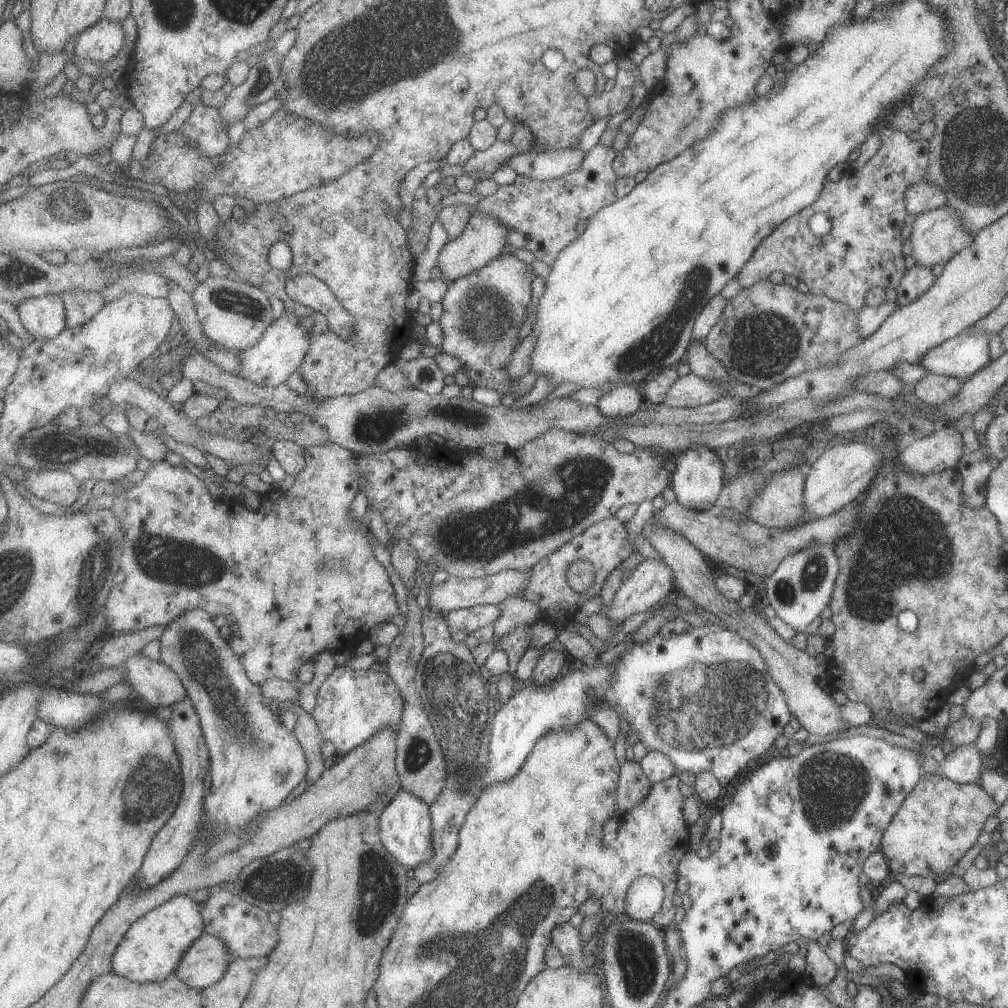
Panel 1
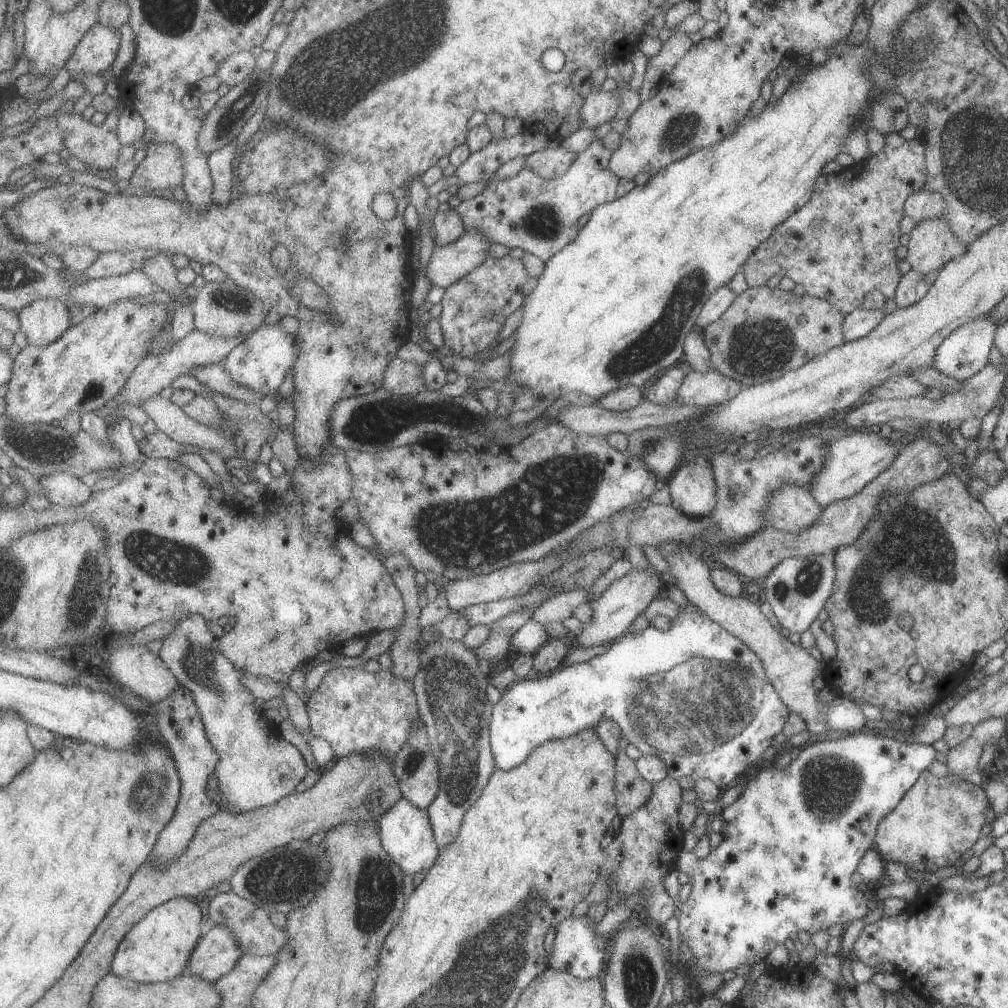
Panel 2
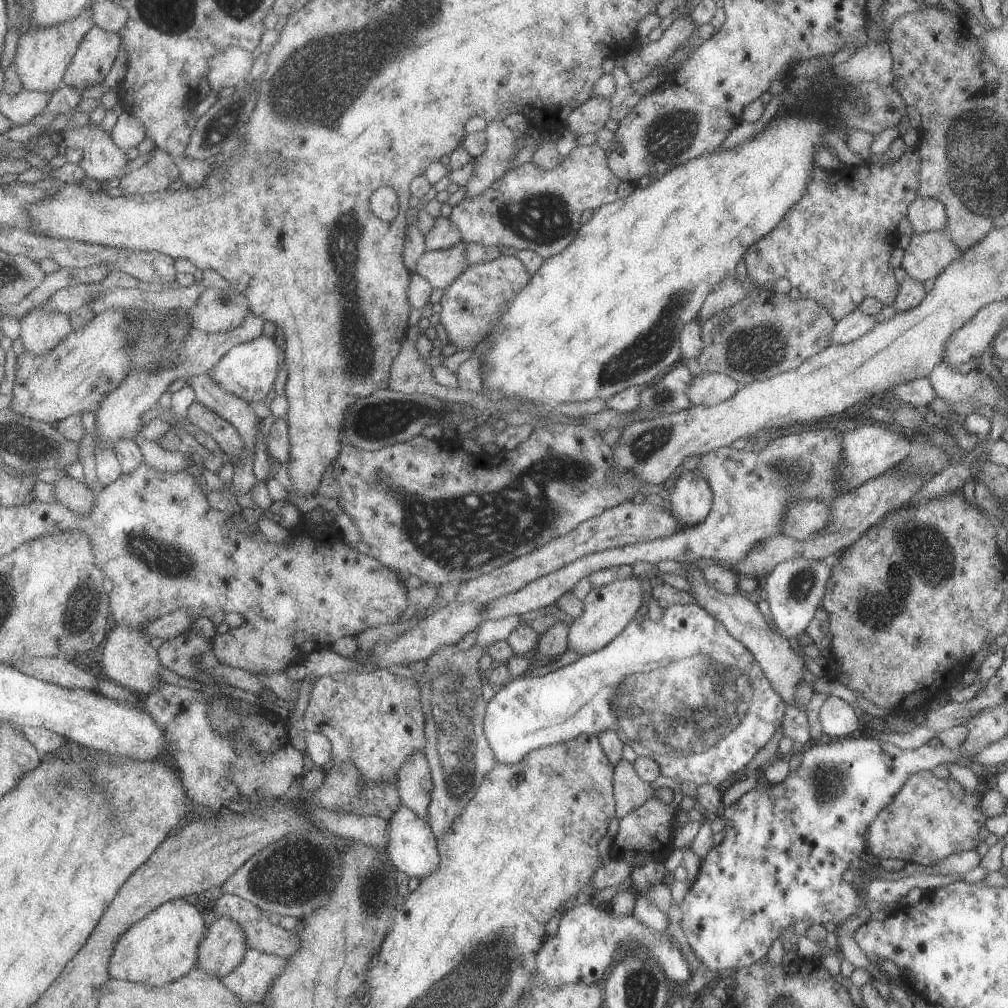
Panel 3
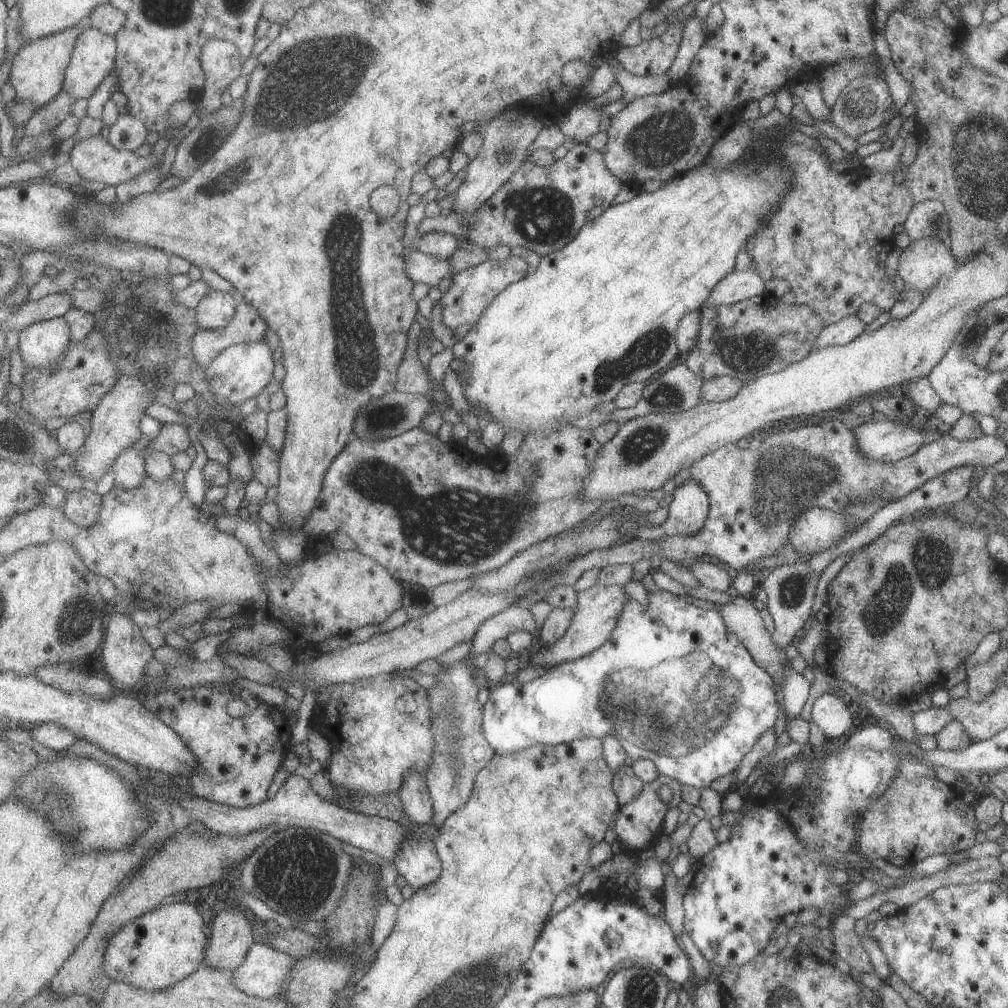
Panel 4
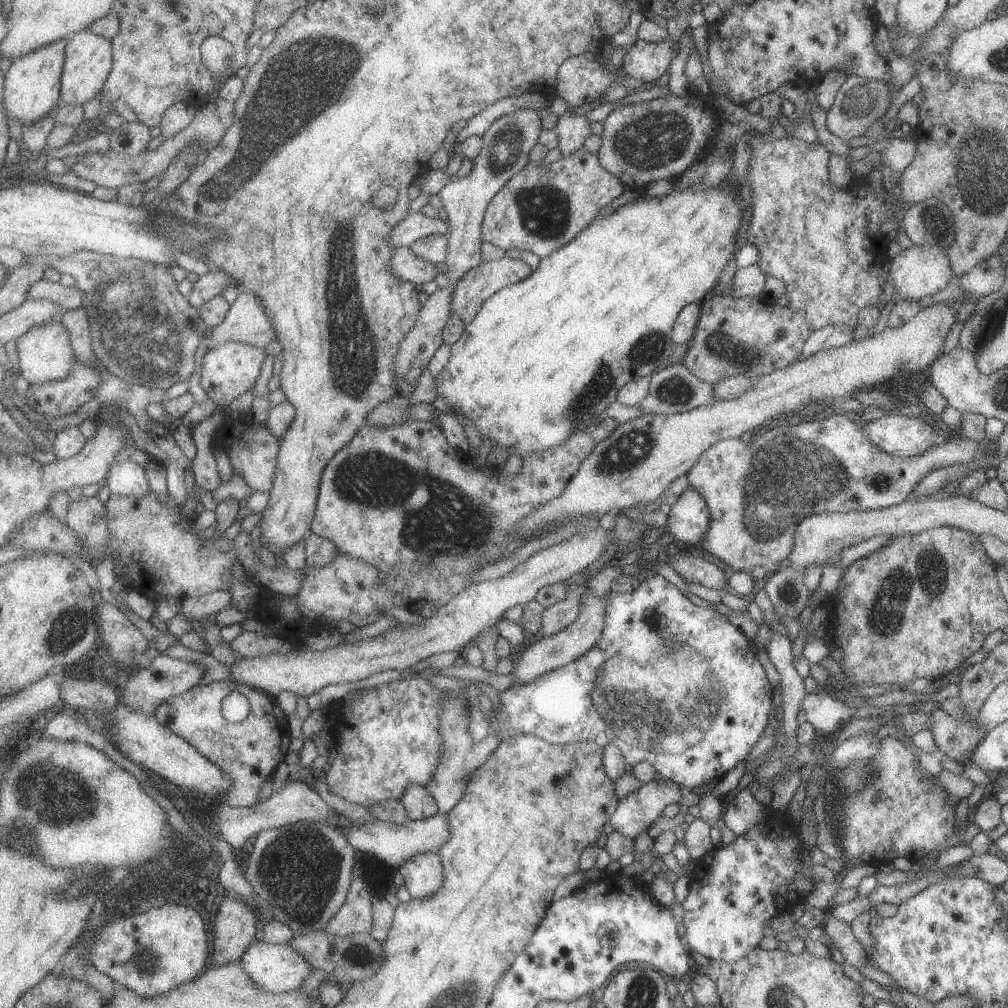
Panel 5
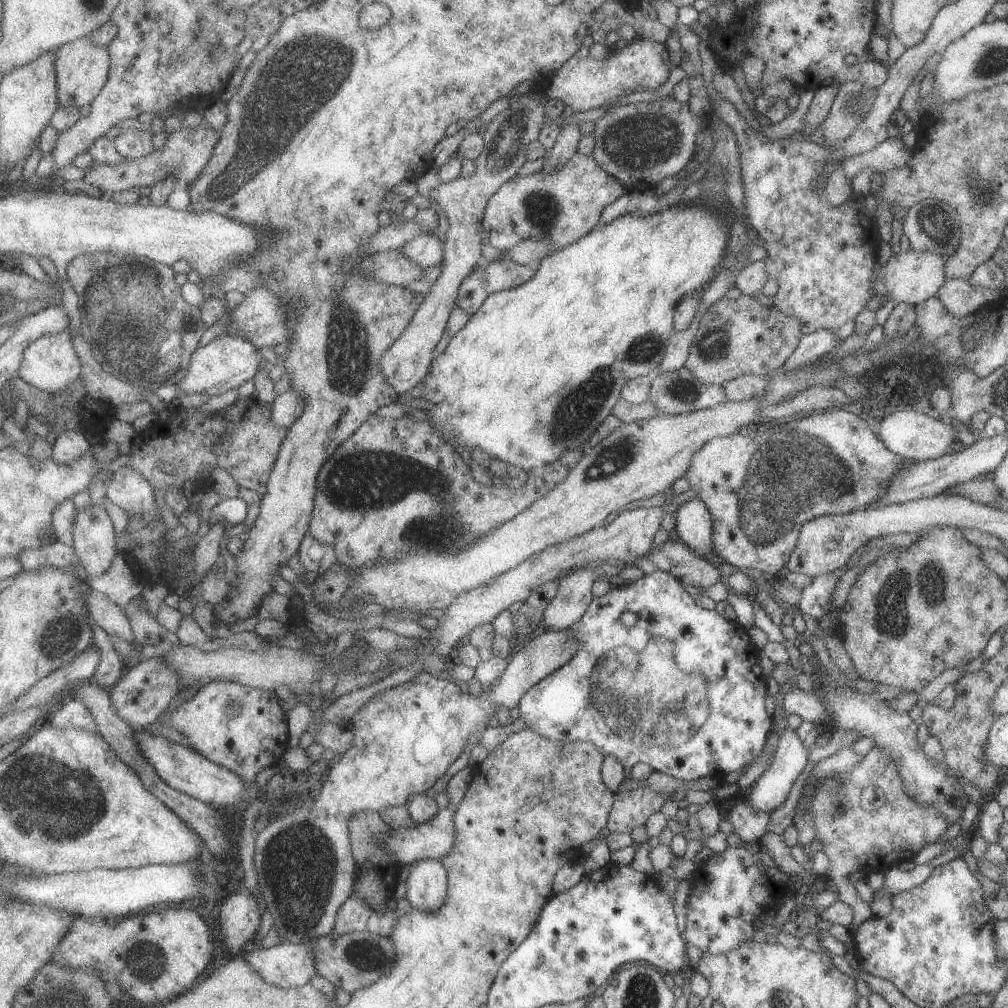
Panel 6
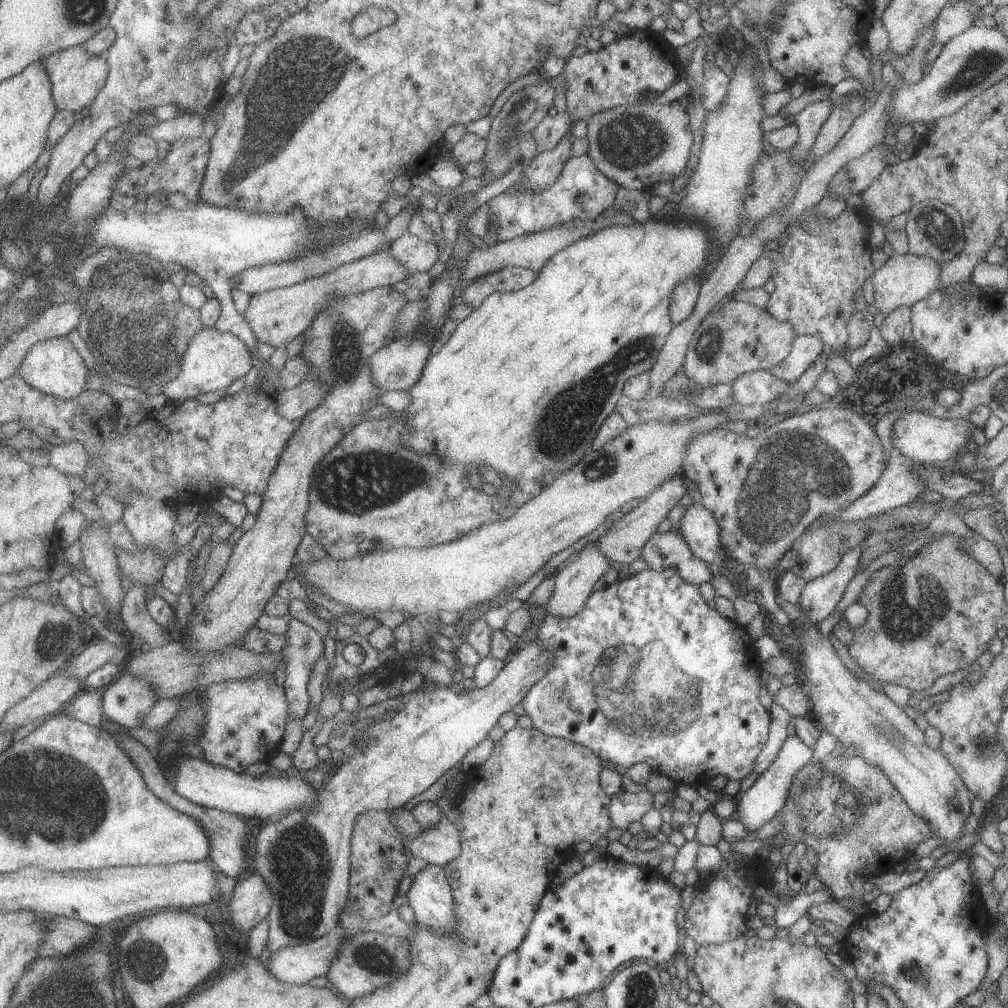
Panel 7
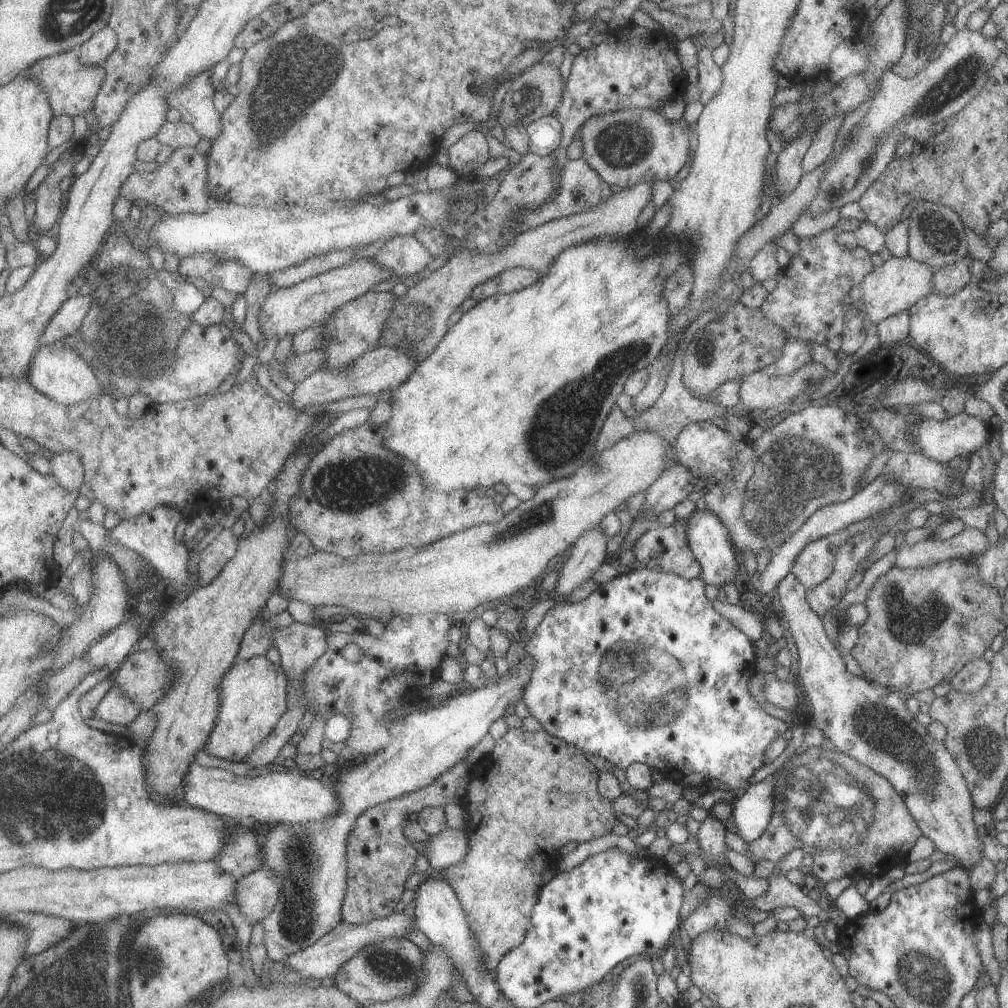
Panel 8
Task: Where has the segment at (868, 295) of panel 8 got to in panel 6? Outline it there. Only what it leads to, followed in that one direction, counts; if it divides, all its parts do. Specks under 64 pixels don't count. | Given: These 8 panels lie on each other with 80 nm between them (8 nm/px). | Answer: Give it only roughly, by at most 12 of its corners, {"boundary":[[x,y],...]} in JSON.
{"boundary":[[893,252],[877,283],[895,304],[916,305],[945,282],[944,259]]}

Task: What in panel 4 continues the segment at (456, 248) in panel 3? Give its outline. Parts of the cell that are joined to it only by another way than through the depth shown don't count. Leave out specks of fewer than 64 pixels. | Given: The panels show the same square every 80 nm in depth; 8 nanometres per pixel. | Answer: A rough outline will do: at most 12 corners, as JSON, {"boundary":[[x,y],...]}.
{"boundary":[[415,251],[403,255],[414,283],[437,286],[452,277],[448,257]]}

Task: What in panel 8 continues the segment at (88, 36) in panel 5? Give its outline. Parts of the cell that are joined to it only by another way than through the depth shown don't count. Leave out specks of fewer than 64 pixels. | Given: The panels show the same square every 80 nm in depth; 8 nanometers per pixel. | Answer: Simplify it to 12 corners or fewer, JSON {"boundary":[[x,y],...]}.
{"boundary":[[69,51],[25,73],[50,94],[57,115],[90,118],[106,81],[103,64]]}

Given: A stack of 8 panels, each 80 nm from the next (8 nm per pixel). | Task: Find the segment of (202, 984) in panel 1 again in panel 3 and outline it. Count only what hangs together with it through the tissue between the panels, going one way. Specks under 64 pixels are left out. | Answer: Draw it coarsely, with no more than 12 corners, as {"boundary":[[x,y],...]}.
{"boundary":[[217,918],[195,967],[222,979],[243,964],[241,924]]}

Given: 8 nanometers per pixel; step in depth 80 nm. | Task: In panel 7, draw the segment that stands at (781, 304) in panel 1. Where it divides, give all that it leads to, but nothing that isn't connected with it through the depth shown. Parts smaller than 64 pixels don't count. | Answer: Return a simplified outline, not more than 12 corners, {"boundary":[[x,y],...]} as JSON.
{"boundary":[[747,301],[707,313],[682,368],[699,387],[769,370],[795,331]]}

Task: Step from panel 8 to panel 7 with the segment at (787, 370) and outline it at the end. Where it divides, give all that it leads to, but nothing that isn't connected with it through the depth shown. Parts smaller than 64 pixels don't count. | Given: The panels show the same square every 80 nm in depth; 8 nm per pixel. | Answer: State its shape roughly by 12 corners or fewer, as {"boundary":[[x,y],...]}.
{"boundary":[[797,335],[790,353],[769,372],[793,383],[825,349]]}

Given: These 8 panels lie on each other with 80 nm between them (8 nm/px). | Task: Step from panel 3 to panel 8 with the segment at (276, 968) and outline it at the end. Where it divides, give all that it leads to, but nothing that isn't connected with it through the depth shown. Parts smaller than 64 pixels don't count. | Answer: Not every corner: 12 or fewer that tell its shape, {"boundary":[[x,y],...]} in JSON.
{"boundary":[[399,912],[362,925],[339,921],[280,963],[301,979],[334,976],[364,944],[405,937]]}

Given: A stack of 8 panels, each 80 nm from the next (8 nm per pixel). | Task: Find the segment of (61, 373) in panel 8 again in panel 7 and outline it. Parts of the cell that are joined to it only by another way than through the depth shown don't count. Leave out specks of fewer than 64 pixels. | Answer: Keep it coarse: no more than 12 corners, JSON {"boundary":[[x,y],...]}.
{"boundary":[[65,335],[35,344],[19,375],[69,400],[90,368]]}

